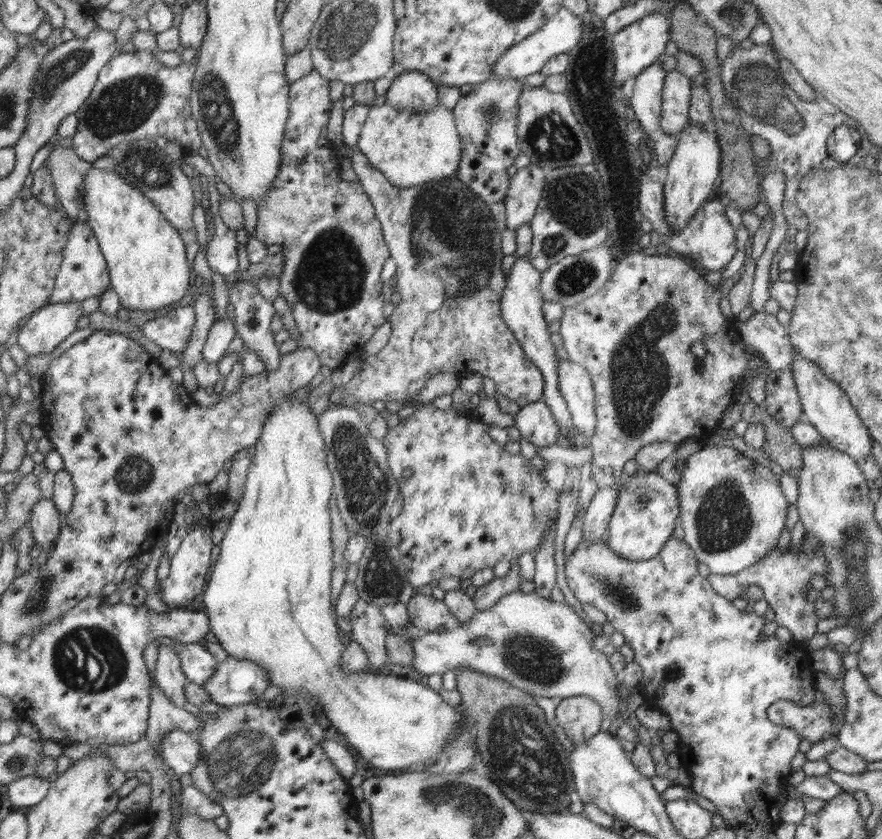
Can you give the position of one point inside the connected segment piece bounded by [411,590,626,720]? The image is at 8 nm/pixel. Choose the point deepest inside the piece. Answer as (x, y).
(538, 645)

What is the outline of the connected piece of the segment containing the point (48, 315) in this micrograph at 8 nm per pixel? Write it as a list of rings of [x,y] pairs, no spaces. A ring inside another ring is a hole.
[[[80,302],[48,304],[32,313],[22,323],[15,335],[14,342],[16,345],[21,346],[22,350],[30,357],[52,353],[52,350],[60,346],[77,330],[76,324],[82,315],[83,307]]]

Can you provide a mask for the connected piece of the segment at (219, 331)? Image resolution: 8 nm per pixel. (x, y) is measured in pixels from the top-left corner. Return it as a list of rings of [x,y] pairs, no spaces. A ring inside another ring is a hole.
[[[230,316],[217,320],[210,328],[206,345],[202,349],[202,357],[206,363],[218,363],[226,354],[228,346],[237,336],[235,324]]]

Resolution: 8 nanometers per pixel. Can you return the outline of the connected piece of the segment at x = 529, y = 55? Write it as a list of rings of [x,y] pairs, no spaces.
[[[562,7],[554,16],[548,18],[534,34],[524,38],[522,42],[513,44],[508,48],[493,66],[493,76],[497,78],[516,78],[522,79],[534,72],[541,72],[544,63],[558,54],[569,53],[576,48],[576,44],[581,41],[582,21],[578,15],[574,15],[565,7]]]

